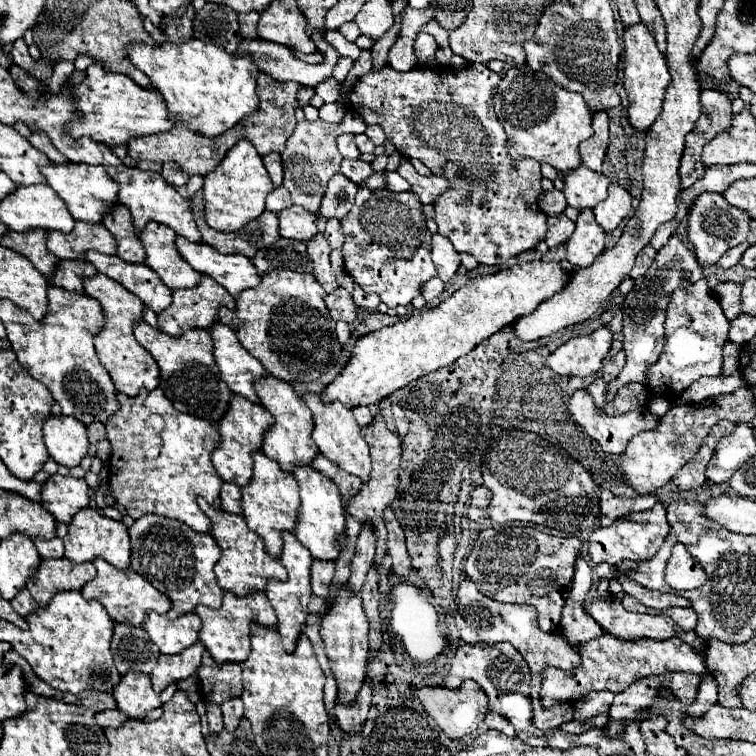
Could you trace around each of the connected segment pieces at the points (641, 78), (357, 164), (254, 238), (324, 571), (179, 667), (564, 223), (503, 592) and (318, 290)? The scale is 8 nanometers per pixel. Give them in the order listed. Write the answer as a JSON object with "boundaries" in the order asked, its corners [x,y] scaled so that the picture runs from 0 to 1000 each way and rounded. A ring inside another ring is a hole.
{"boundaries":[[[[851,30],[835,33],[824,44],[824,67],[827,67],[827,91],[824,91],[824,115],[832,128],[832,144],[829,157],[840,173],[856,173],[866,157],[874,149],[877,126],[882,118],[882,110],[888,107],[880,75],[872,70],[866,52],[861,49],[858,38],[851,36]]],[[[456,210],[456,213],[451,216],[451,229],[454,229],[459,237],[464,237],[470,245],[478,245],[478,242],[493,229],[493,224],[488,221],[488,216],[483,216],[483,213],[478,213],[478,210],[470,210],[470,213]]],[[[261,253],[253,261],[253,269],[255,269],[253,282],[261,295],[261,303],[269,311],[269,319],[274,324],[284,327],[290,335],[319,335],[332,343],[343,329],[356,329],[372,313],[369,298],[366,298],[366,284],[358,279],[348,279],[340,290],[329,292],[321,303],[316,303],[311,308],[290,308],[269,292],[266,253]]],[[[414,742],[411,750],[411,776],[414,776],[414,787],[430,792],[435,784],[435,774],[440,766],[440,755],[443,747],[440,745],[427,745],[427,742]]],[[[261,848],[258,853],[253,853],[253,858],[245,858],[237,866],[213,866],[208,874],[208,882],[200,893],[202,911],[208,917],[213,917],[216,911],[221,911],[221,906],[253,896],[266,880],[269,861],[271,861],[269,851]]],[[[739,284],[739,287],[724,287],[724,295],[726,295],[726,306],[724,306],[724,324],[729,329],[745,324],[758,303],[761,303],[761,295],[750,290],[750,284]]],[[[663,697],[663,700],[642,700],[642,702],[636,702],[634,705],[634,710],[631,710],[631,716],[626,716],[623,713],[623,718],[620,718],[620,713],[618,716],[610,716],[610,710],[607,710],[607,718],[612,721],[612,729],[615,729],[615,758],[618,758],[618,763],[623,766],[623,769],[628,769],[631,774],[634,774],[634,782],[639,784],[639,787],[644,787],[644,790],[649,790],[652,795],[660,795],[660,798],[697,798],[697,800],[705,800],[708,806],[710,806],[710,811],[713,811],[713,829],[718,832],[718,835],[734,835],[737,829],[739,829],[739,816],[742,816],[742,806],[745,806],[745,798],[747,798],[747,792],[750,792],[750,784],[753,784],[753,779],[755,779],[755,769],[758,769],[758,755],[761,755],[761,742],[763,742],[763,737],[769,734],[769,716],[763,713],[763,710],[737,710],[737,708],[724,708],[724,705],[718,705],[718,702],[713,702],[713,700],[705,700],[705,697]]],[[[382,356],[348,364],[343,380],[327,382],[313,396],[313,411],[290,409],[290,425],[306,433],[316,454],[348,480],[356,496],[380,507],[411,507],[446,483],[451,456],[443,443],[443,425],[430,406],[430,382],[414,364]]]]}

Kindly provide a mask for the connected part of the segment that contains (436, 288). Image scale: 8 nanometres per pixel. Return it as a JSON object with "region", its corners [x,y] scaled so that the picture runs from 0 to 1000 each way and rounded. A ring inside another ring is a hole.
{"region":[[[570,369],[567,374],[562,374],[560,377],[560,393],[562,393],[562,398],[573,398],[578,390],[583,390],[583,385],[586,385],[586,372],[581,372],[581,369]]]}

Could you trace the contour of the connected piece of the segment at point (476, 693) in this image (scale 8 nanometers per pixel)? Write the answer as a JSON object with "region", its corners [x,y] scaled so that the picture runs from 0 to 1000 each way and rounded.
{"region":[[[615,901],[610,911],[591,911],[591,909],[560,909],[549,914],[552,922],[557,925],[557,933],[562,935],[562,940],[581,956],[581,962],[597,975],[597,978],[610,978],[620,970],[626,970],[642,951],[647,933],[644,933],[644,919],[639,917],[639,911],[634,911],[634,906],[628,901]]]}

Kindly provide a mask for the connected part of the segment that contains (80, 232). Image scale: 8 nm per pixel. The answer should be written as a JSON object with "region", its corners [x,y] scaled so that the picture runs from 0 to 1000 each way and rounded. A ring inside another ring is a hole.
{"region":[[[102,292],[94,308],[65,306],[62,329],[67,329],[67,335],[75,337],[78,343],[115,345],[112,335],[118,329],[139,335],[139,337],[152,337],[155,324],[152,324],[149,311],[136,298],[120,298],[120,295]]]}

